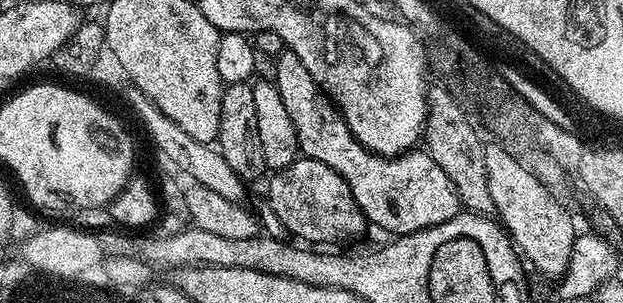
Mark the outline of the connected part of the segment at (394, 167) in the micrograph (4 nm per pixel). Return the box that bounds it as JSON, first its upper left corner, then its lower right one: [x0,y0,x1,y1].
[273,48,461,235]

